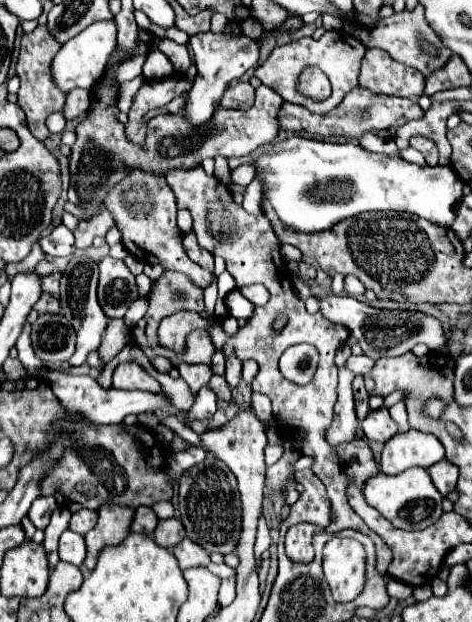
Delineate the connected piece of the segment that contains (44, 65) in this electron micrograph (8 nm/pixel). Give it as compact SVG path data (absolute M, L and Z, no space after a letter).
M38 25L34 31L25 33L21 38L18 65L16 65L16 75L20 77L22 85L18 91L18 105L22 107L22 111L26 113L26 121L28 127L32 131L32 135L36 139L46 139L48 137L48 127L46 127L46 117L54 111L62 111L64 101L66 101L66 93L56 89L54 79L50 77L50 67L52 67L52 59L58 53L62 45L52 37L46 25Z

